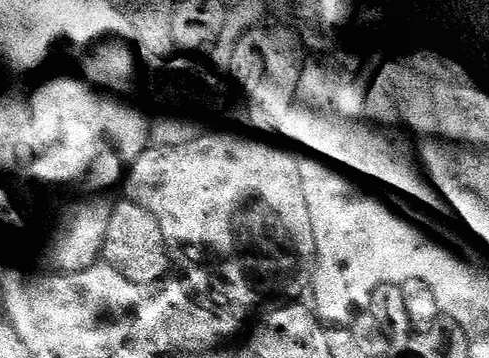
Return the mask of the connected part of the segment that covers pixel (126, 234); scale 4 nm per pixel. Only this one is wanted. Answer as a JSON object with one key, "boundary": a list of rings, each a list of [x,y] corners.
{"boundary":[[[116,198],[104,214],[104,222],[94,243],[96,258],[115,276],[129,280],[142,280],[151,276],[164,260],[164,237],[153,213],[137,200]]]}

